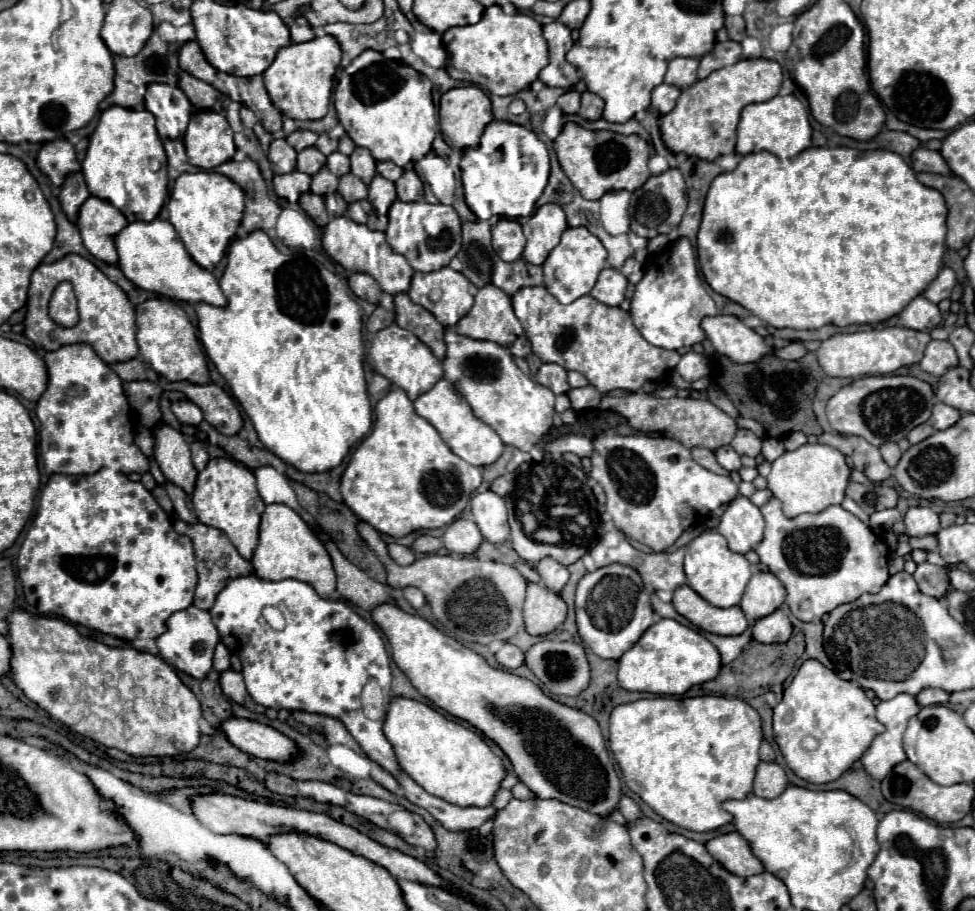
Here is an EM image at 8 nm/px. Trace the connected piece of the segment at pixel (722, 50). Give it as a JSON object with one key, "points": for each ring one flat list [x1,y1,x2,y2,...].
{"points":[[718,42,714,50,706,56,700,58,700,68,698,68,698,78,710,76,714,70,724,68,728,64,734,64,742,58,742,46,738,42]]}

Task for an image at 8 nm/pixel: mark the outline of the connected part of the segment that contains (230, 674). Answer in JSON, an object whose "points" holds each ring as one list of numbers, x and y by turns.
{"points":[[234,670,222,672,222,674,220,674,220,686,222,686,222,692,224,692,226,696,230,696,236,704,246,706,248,710,258,712,258,714,262,714,262,712,266,710,264,706,256,704,256,702,250,698,250,694,246,692,246,686,244,686,244,680,242,680,242,674,240,674,240,672,234,672]]}

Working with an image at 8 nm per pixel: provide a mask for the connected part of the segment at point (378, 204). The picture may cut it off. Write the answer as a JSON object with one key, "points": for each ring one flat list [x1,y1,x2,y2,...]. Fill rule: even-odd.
{"points":[[376,174,368,188,370,188,370,194,368,194,370,204,372,204,380,214,386,214,388,208,392,206,392,202,396,200,394,182,390,182,390,180,382,178,380,174]]}

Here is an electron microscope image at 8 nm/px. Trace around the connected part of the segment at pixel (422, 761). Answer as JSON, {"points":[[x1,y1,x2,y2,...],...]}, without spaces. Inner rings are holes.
{"points":[[392,698,384,720,384,736,392,744,402,772,428,794,456,806,490,806,506,776,502,760,474,730,410,698]]}

